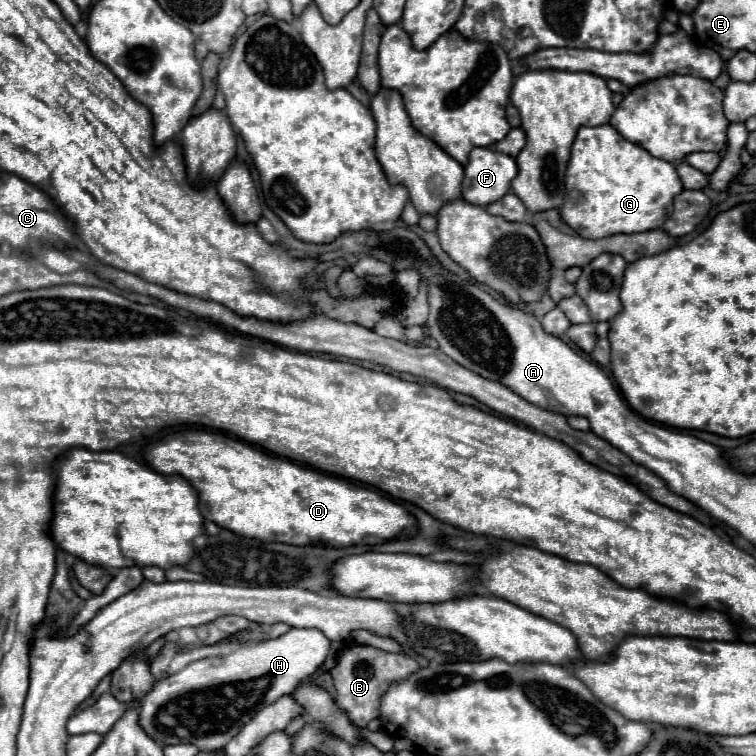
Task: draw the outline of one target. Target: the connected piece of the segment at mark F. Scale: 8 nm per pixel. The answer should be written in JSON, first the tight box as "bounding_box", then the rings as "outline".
{"bounding_box":[462,148,518,206],"outline":[[[474,148],[470,152],[470,162],[464,168],[462,196],[470,204],[488,206],[510,190],[510,182],[516,174],[518,164],[512,156],[490,148]]]}

